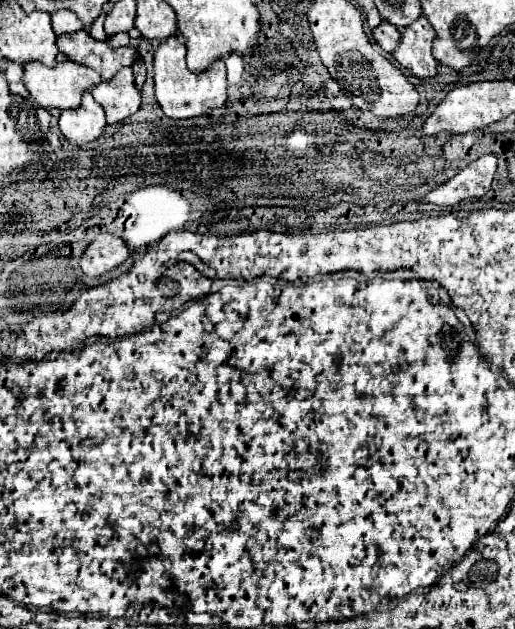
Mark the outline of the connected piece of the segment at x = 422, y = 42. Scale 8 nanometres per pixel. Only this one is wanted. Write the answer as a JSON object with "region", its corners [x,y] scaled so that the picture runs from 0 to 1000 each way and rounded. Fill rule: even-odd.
{"region":[[[816,27],[800,40],[784,43],[781,65],[765,84],[765,94],[792,110],[796,119],[816,126],[839,126],[850,116],[850,97],[839,91],[839,68],[847,49],[827,27]]]}

